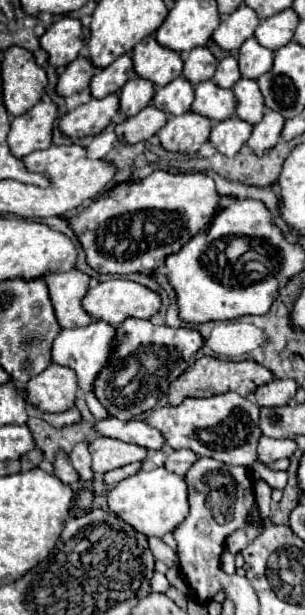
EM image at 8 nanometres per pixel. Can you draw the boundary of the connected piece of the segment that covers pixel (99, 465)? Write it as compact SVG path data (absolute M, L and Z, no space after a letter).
M97 437L95 441L91 441L89 453L93 457L93 473L97 475L105 475L107 471L143 461L147 457L147 449L111 437Z

